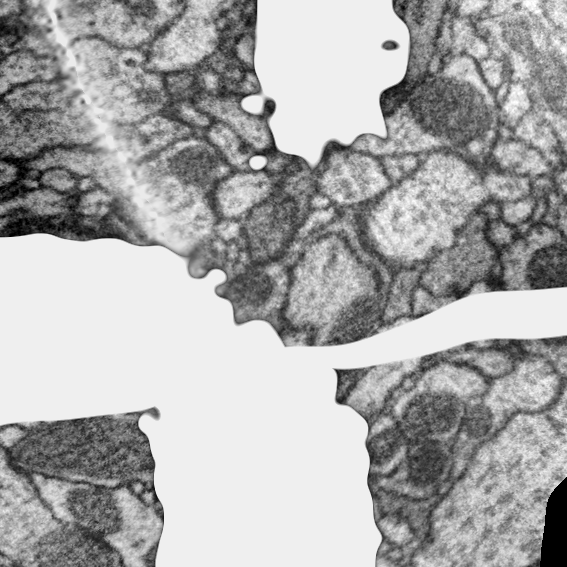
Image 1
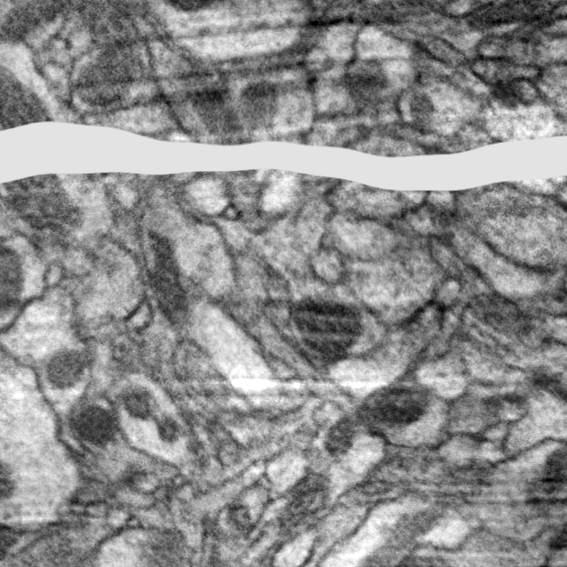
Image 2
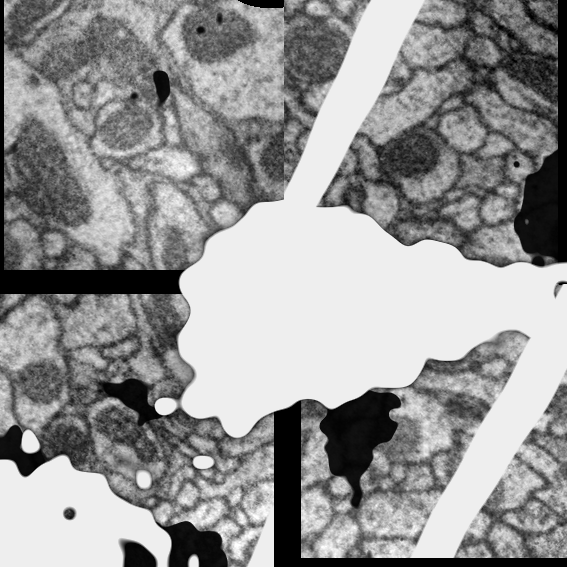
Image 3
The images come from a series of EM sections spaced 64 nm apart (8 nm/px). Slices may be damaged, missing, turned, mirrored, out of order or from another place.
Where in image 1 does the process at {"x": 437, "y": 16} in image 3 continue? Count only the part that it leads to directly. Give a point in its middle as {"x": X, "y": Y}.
{"x": 242, "y": 191}

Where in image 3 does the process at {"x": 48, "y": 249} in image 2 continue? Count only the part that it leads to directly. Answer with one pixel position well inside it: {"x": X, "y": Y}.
{"x": 55, "y": 244}

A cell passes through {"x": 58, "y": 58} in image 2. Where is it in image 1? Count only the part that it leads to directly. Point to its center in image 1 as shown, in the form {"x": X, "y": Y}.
{"x": 492, "y": 71}

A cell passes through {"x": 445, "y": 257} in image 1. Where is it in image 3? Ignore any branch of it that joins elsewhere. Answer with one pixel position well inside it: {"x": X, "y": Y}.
{"x": 103, "y": 317}

